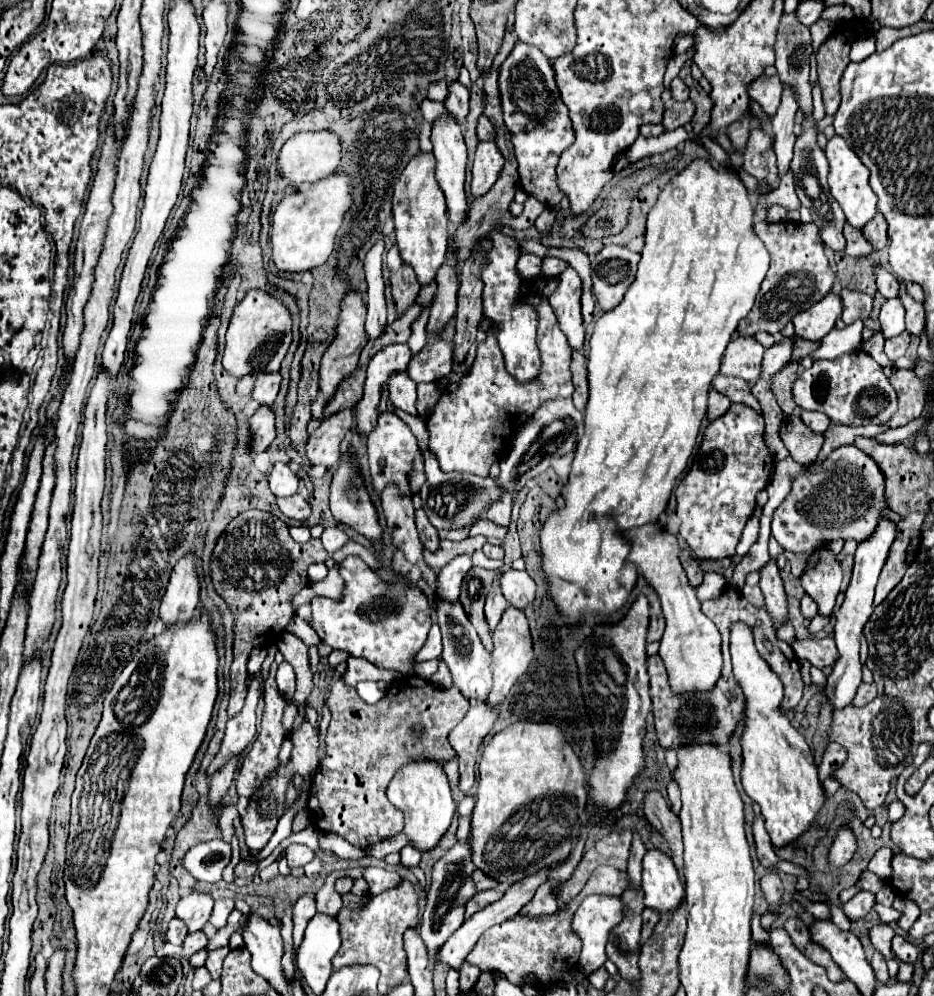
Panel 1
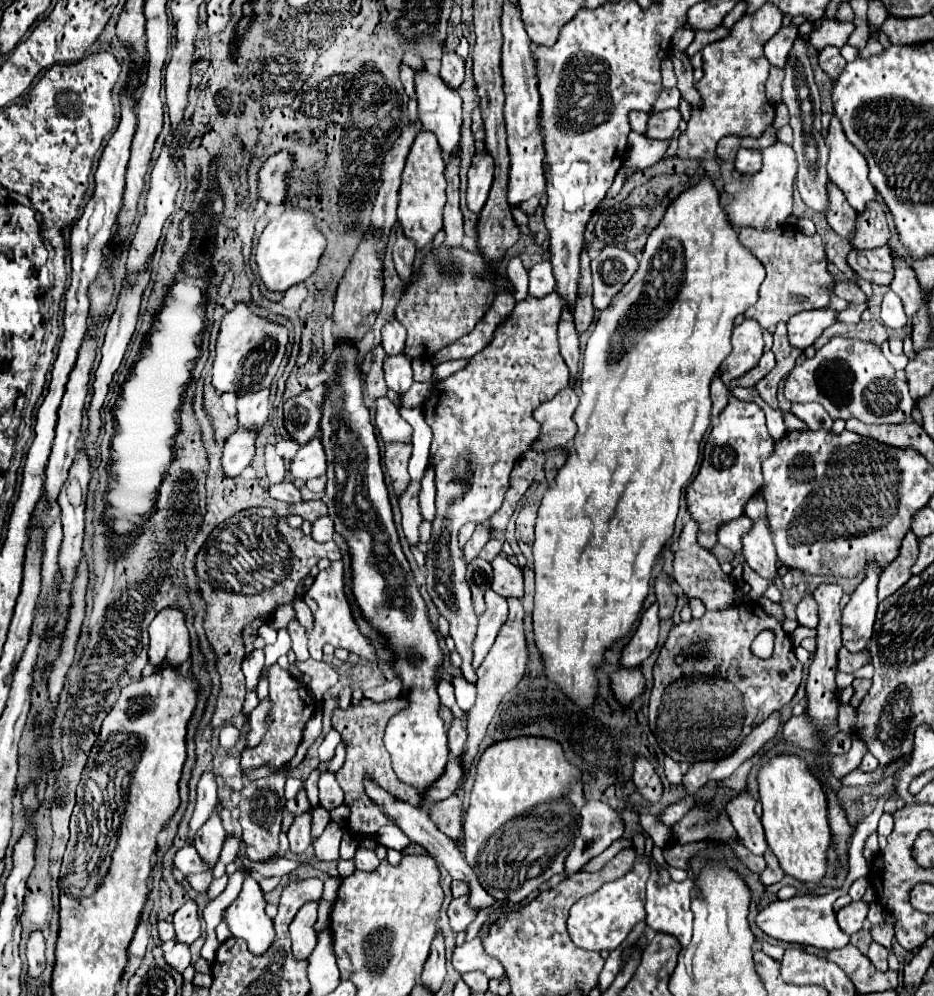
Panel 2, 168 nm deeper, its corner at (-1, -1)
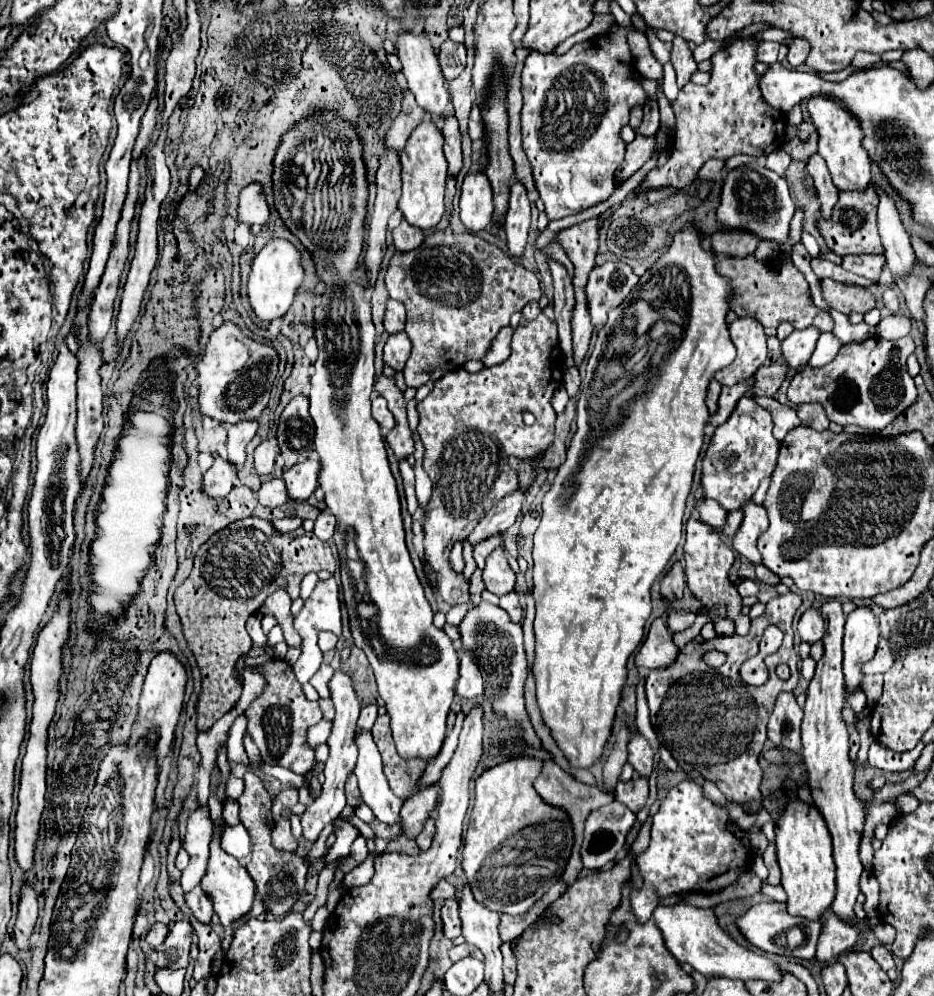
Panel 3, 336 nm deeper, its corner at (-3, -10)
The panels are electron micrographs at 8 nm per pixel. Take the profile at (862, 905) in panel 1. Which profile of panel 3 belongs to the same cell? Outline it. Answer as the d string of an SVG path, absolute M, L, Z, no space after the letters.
M838 916L826 918L822 936L818 940L816 958L820 962L830 962L830 960L846 954L848 950L852 950L856 940L858 940L858 930L848 926L848 922L840 920Z

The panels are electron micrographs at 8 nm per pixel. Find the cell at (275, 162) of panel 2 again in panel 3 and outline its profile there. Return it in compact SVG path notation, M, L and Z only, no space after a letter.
M252 182L240 192L238 216L240 216L240 222L266 224L266 220L270 216L270 210L268 210L268 202L262 194L262 184L260 182Z

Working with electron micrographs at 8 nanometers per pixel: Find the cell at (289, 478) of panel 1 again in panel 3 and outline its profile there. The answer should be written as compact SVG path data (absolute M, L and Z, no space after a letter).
M262 442L256 452L254 452L254 464L256 464L256 470L258 474L268 480L274 472L274 464L276 464L276 448L272 448L270 442Z

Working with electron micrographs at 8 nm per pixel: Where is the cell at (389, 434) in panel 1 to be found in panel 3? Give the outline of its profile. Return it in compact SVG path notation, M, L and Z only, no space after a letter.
M376 396L376 398L372 400L372 416L374 416L374 420L380 424L382 432L390 432L390 430L396 426L394 416L392 416L390 410L386 408L386 400L380 398L380 396Z

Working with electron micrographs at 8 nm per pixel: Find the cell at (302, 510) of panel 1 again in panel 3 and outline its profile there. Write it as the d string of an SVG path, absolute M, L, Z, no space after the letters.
M278 478L270 480L270 482L264 482L258 496L260 496L260 504L270 506L270 508L282 506L282 504L286 504L290 500L284 480L278 480Z

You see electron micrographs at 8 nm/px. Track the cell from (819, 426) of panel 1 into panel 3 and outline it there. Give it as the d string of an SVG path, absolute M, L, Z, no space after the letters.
M802 404L798 408L798 418L800 418L802 426L818 430L818 432L828 430L828 426L830 426L830 420L826 418L824 410L820 408L820 404Z

